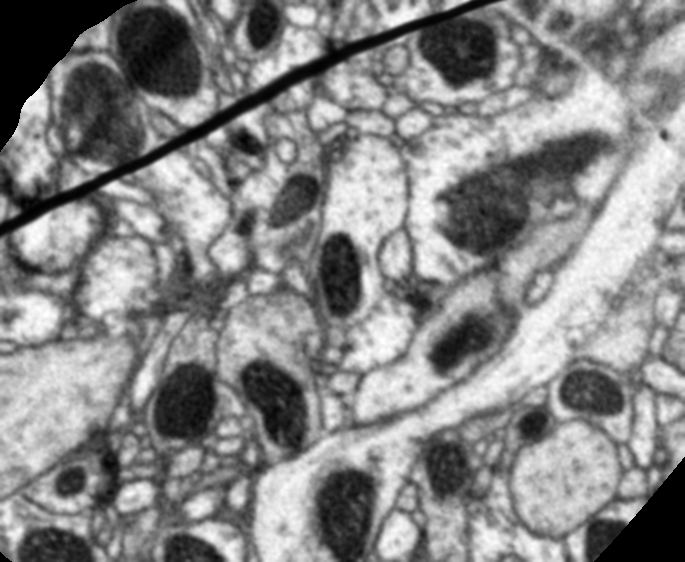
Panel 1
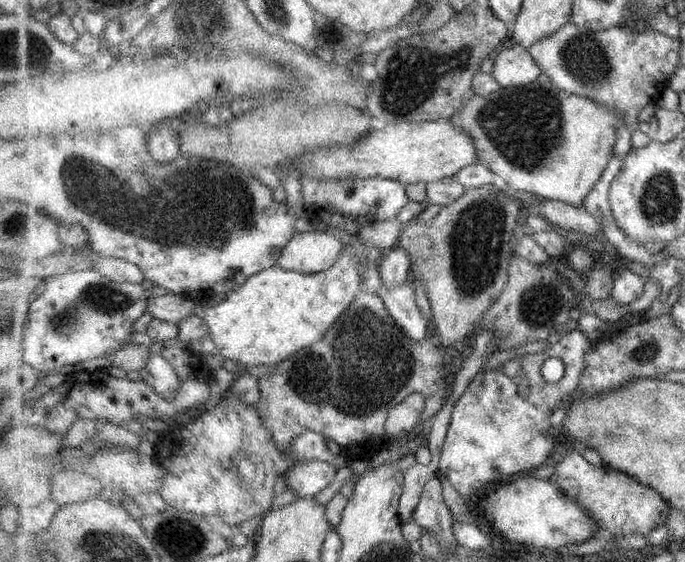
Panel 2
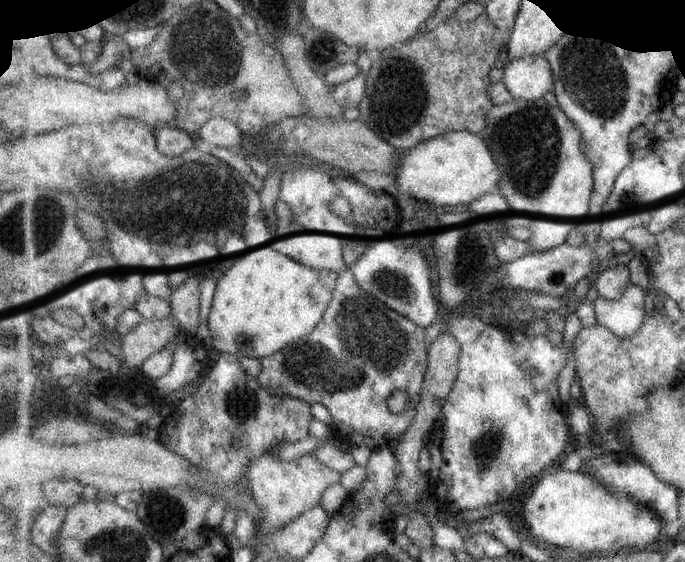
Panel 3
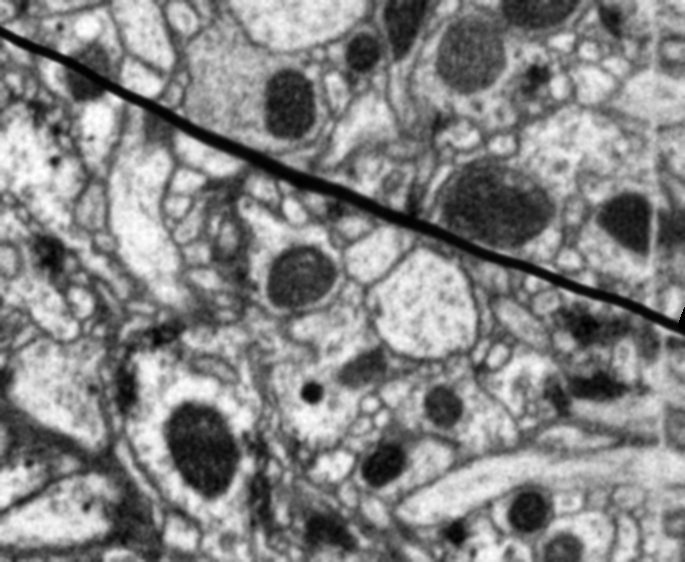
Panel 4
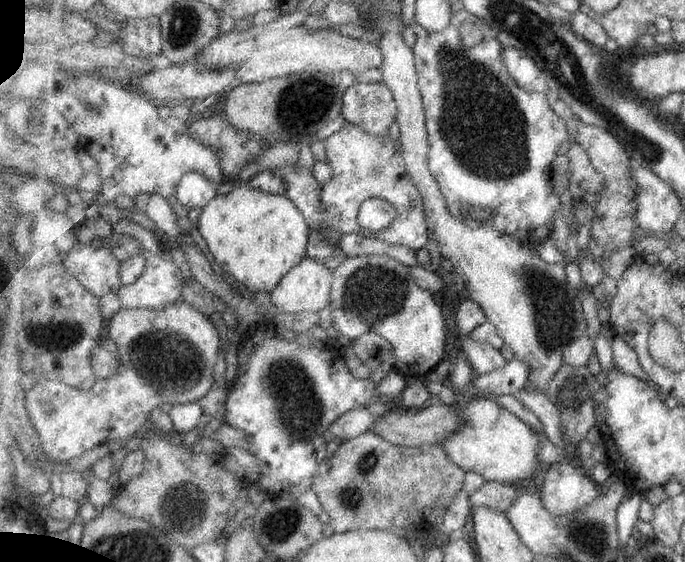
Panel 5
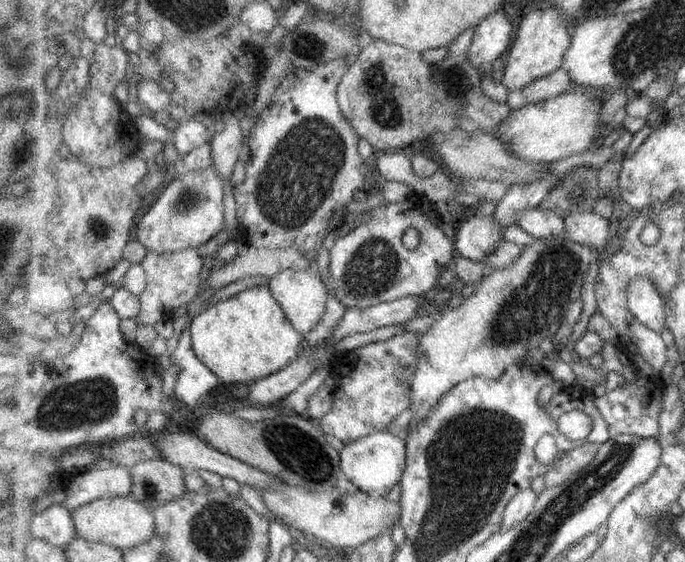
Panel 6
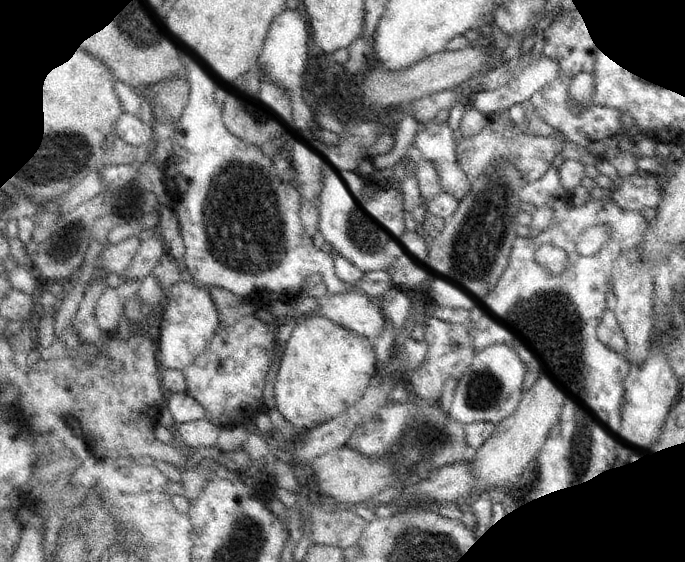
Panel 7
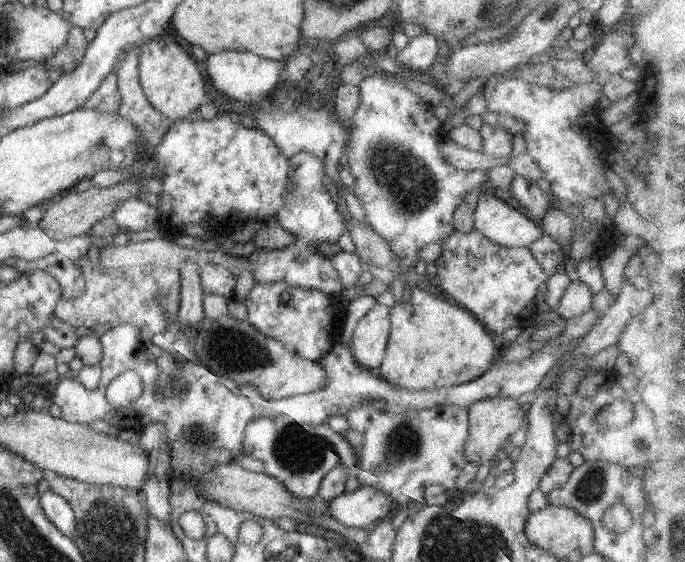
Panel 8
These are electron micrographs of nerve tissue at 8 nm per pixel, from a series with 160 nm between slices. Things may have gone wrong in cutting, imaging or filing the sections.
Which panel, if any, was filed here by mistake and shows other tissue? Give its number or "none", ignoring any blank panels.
none

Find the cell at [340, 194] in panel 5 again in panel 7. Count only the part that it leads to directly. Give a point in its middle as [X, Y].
[450, 353]

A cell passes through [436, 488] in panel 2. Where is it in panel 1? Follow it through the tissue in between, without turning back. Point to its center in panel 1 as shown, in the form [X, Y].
[148, 226]

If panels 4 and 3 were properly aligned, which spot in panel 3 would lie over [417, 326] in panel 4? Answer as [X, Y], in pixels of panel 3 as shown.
[270, 325]

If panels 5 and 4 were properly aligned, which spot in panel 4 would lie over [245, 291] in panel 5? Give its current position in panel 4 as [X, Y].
[434, 259]

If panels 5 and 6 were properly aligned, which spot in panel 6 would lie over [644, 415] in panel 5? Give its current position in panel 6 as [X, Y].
[656, 175]

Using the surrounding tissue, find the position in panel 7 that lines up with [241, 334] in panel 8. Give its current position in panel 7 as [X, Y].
[446, 257]

